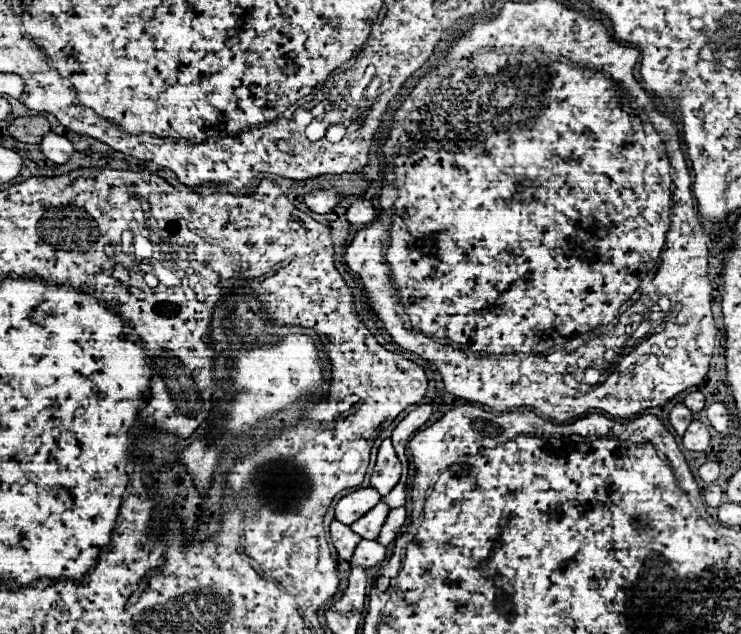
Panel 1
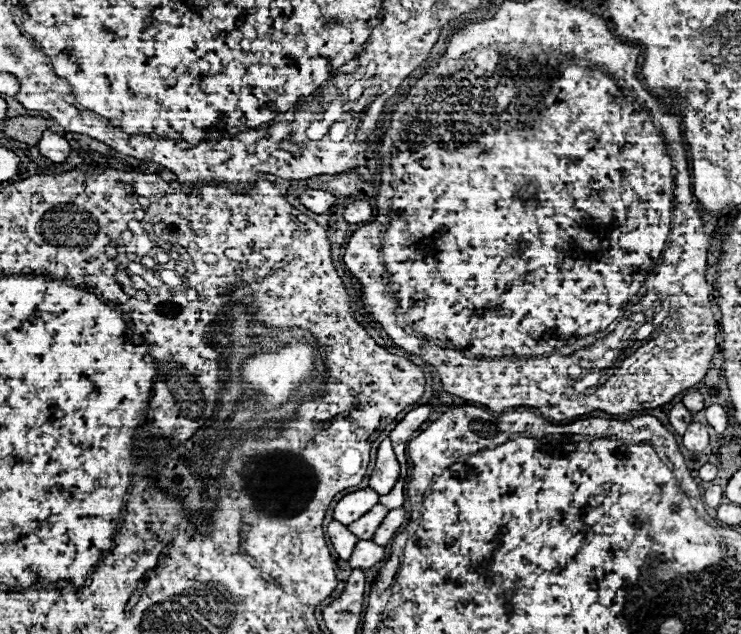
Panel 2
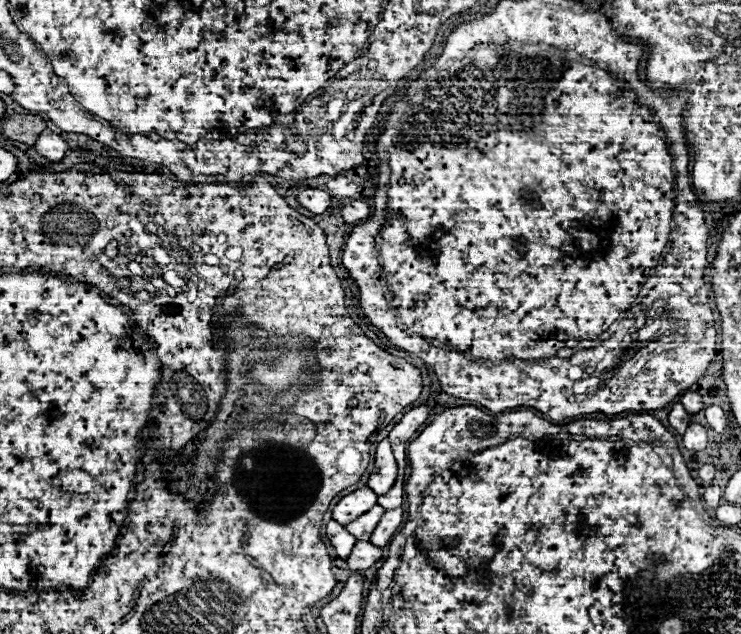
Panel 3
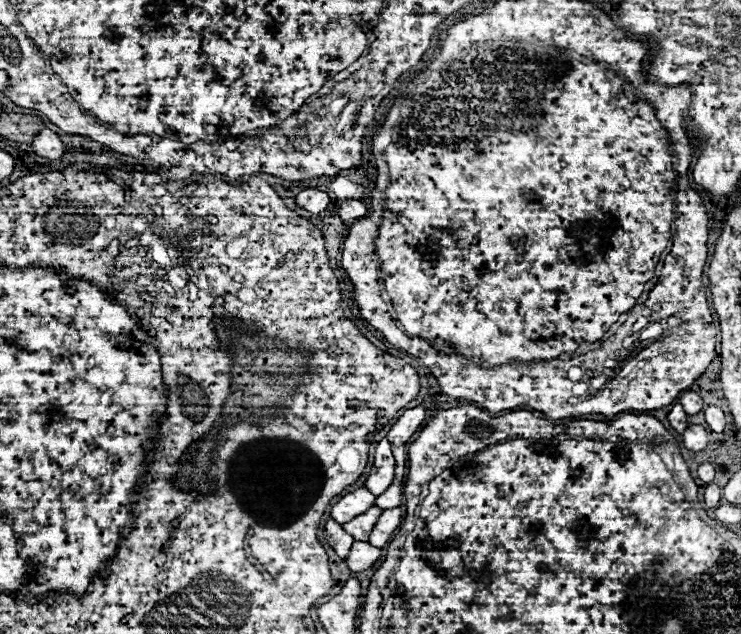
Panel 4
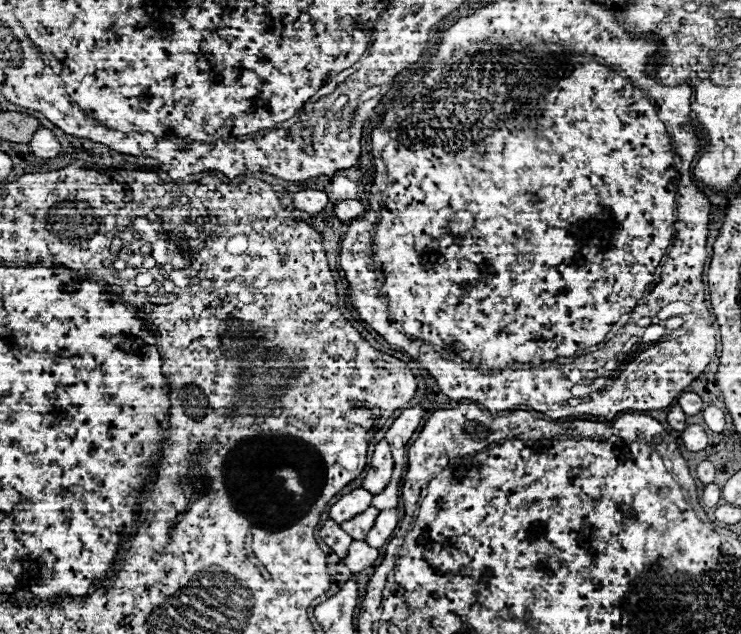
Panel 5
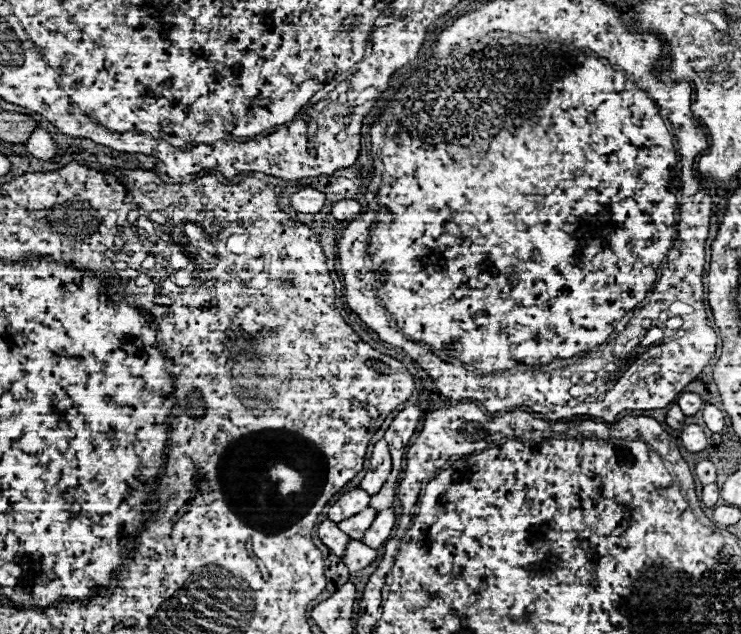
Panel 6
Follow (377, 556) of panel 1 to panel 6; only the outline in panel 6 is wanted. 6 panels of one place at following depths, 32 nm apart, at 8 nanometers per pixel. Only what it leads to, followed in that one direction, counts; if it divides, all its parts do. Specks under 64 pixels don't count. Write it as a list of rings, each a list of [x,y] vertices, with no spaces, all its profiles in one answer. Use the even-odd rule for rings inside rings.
[[[352,540],[348,544],[342,560],[350,568],[350,572],[358,572],[358,570],[364,570],[366,566],[370,566],[376,560],[376,550],[366,548],[366,544],[362,544],[360,540]]]

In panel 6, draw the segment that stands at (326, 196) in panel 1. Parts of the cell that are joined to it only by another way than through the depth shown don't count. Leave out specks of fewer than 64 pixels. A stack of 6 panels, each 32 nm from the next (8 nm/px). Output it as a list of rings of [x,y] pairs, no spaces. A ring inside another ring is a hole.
[[[304,188],[304,190],[298,190],[296,194],[292,194],[290,198],[294,210],[298,212],[306,212],[306,214],[316,214],[324,208],[326,204],[326,194],[318,192],[318,190],[312,190],[312,188]]]

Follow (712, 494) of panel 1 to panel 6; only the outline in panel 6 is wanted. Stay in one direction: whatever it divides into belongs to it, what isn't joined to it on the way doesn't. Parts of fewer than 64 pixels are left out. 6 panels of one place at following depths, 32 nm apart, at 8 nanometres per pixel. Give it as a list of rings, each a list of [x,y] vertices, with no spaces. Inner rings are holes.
[[[716,484],[704,486],[704,490],[702,490],[702,502],[704,502],[704,506],[712,508],[712,506],[718,504],[718,500],[720,500],[720,488]]]

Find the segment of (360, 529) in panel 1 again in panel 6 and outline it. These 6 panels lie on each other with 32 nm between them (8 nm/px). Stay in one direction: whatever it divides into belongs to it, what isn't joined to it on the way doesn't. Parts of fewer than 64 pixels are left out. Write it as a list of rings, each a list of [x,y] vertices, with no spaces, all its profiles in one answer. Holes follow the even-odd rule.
[[[366,508],[366,510],[360,512],[358,516],[352,516],[352,518],[344,520],[344,522],[340,522],[338,526],[340,526],[340,530],[346,532],[352,540],[360,540],[360,538],[366,534],[366,528],[370,528],[370,524],[374,522],[374,516],[376,516],[376,514],[378,514],[378,512],[376,512],[374,508]]]

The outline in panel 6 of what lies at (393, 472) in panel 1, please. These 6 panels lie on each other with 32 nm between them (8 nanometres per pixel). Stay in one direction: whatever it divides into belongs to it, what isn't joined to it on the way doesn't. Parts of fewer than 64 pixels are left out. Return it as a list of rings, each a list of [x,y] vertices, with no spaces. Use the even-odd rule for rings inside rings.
[[[384,440],[374,444],[374,452],[370,458],[370,468],[360,484],[362,490],[366,490],[368,494],[378,494],[380,488],[384,486],[384,482],[388,480],[392,470],[392,458],[388,452],[388,444]]]

